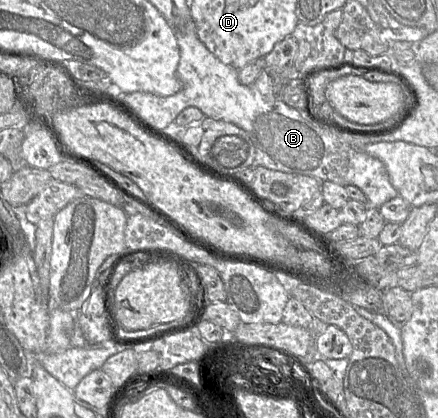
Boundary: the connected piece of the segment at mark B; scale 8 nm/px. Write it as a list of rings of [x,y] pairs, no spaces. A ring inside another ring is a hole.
[[[192,17],[185,27],[173,29],[180,49],[177,77],[182,88],[176,94],[165,97],[147,92],[118,92],[118,99],[132,112],[153,127],[164,130],[182,110],[195,106],[206,117],[231,122],[249,134],[255,147],[254,167],[312,176],[321,182],[332,181],[344,187],[356,186],[366,195],[367,208],[379,209],[399,195],[381,160],[354,149],[341,140],[341,133],[309,120],[303,111],[288,106],[282,99],[266,100],[254,84],[241,84],[238,70],[222,63],[199,40]]]

